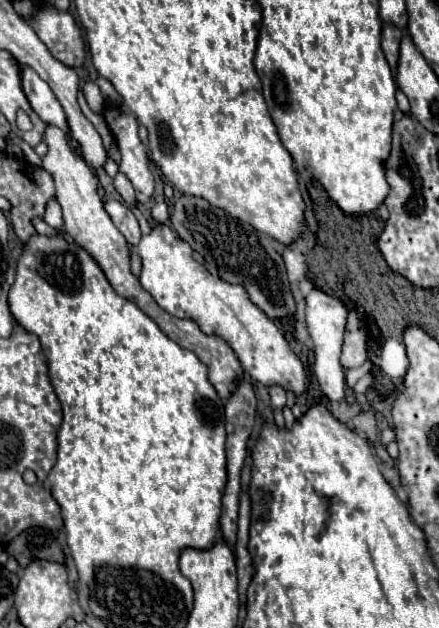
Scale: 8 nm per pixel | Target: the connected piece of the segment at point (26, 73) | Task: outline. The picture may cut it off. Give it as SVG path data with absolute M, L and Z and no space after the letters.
M20 64L20 80L22 80L24 94L26 94L32 110L46 124L60 126L64 132L68 132L68 124L66 124L64 110L62 110L60 102L56 100L54 92L50 90L50 86L30 66L24 66L24 64Z

